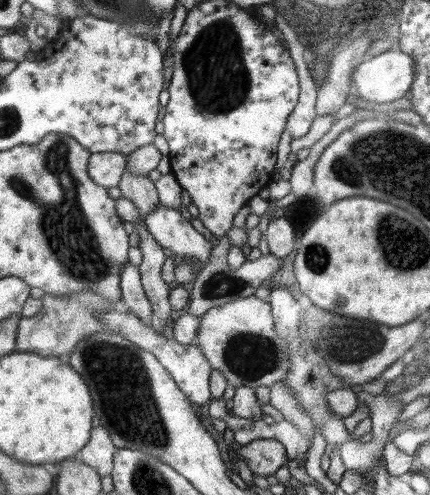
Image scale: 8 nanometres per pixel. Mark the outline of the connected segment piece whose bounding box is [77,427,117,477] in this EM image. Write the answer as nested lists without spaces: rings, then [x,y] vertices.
[[[94,427],[90,441],[80,450],[77,458],[92,466],[101,477],[104,477],[112,472],[116,451],[117,448],[108,436],[108,432],[104,428]]]

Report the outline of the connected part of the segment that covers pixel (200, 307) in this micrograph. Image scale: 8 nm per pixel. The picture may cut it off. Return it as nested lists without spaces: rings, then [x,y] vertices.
[[[228,234],[222,235],[218,238],[218,244],[213,245],[208,264],[204,265],[196,280],[194,280],[194,284],[190,284],[188,314],[200,316],[214,306],[222,306],[227,302],[254,295],[256,290],[262,286],[262,282],[268,280],[268,278],[273,278],[273,275],[282,266],[281,258],[269,254],[262,255],[253,261],[246,260],[240,268],[232,270],[227,263],[229,247]]]

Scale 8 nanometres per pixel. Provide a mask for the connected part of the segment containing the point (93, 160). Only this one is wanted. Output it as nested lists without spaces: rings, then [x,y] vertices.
[[[90,153],[88,174],[95,183],[109,189],[118,186],[126,164],[127,158],[122,153]]]

